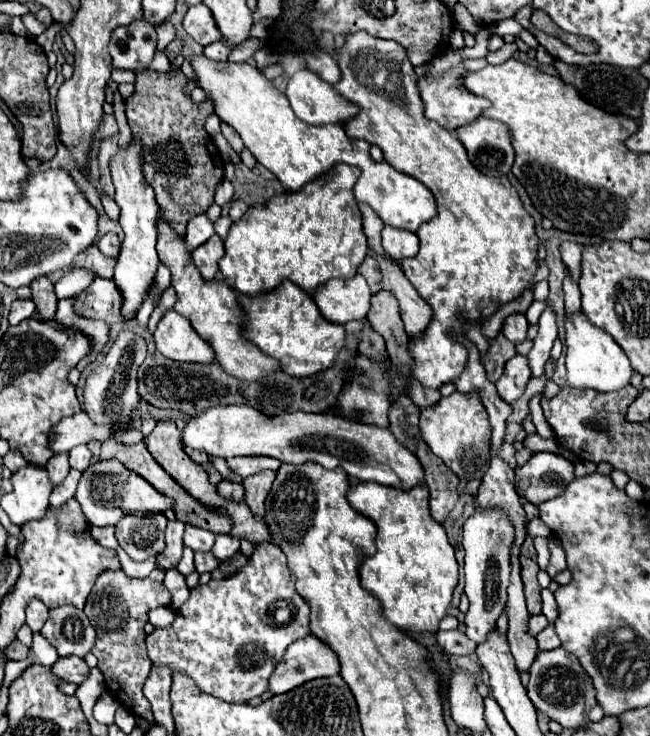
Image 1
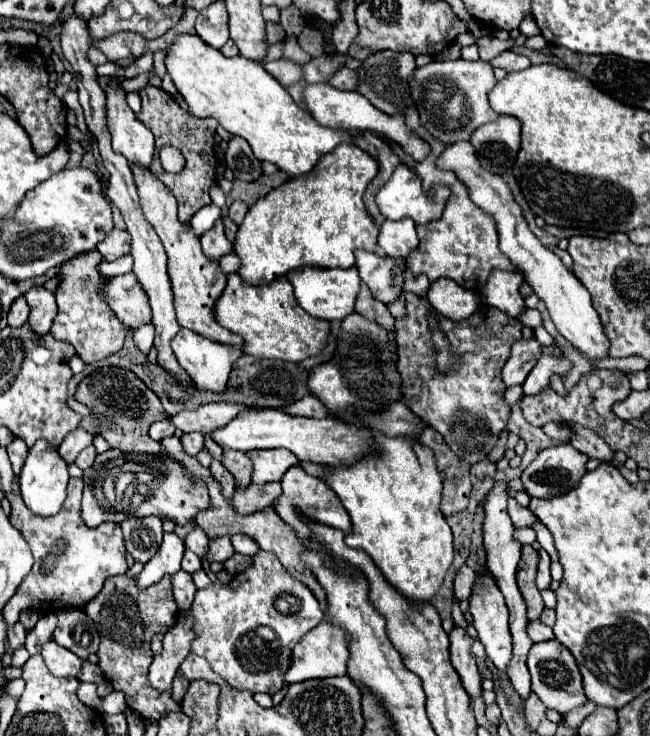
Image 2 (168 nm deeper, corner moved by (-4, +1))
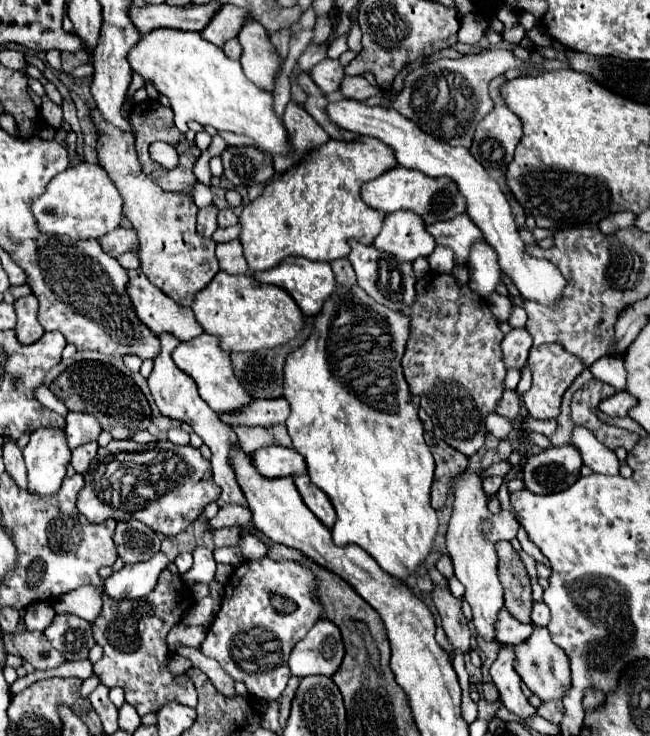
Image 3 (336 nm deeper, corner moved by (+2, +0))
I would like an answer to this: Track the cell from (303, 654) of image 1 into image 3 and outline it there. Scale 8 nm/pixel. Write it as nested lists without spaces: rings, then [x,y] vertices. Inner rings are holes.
[[[319,619],[301,639],[289,657],[291,675],[327,675],[331,677],[345,655],[341,631],[333,621]]]

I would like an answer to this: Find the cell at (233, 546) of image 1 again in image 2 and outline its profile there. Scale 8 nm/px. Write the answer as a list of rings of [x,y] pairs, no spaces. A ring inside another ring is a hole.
[[[235,534],[235,536],[231,536],[231,544],[233,544],[235,552],[245,554],[245,556],[253,556],[253,554],[259,552],[259,546],[257,546],[249,536],[245,536],[245,534]]]

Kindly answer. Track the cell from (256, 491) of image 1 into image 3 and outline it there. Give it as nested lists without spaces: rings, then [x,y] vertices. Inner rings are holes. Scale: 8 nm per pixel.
[[[223,505],[209,523],[213,529],[223,529],[223,527],[233,527],[233,525],[247,525],[251,521],[251,511],[241,507],[241,505]]]

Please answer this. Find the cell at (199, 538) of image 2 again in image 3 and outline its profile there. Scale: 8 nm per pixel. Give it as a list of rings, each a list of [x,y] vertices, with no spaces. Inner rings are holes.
[[[197,547],[193,551],[193,557],[195,557],[195,563],[193,567],[183,575],[185,583],[193,585],[193,583],[211,583],[213,577],[215,577],[215,559],[213,559],[213,553],[205,547]]]

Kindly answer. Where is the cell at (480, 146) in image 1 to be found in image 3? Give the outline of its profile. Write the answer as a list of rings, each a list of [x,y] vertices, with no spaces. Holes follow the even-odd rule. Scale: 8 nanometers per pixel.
[[[493,79],[489,84],[489,91],[494,101],[494,108],[489,115],[485,115],[485,119],[477,125],[477,131],[475,131],[475,137],[473,137],[473,145],[471,145],[471,155],[485,167],[485,169],[489,169],[489,171],[505,171],[505,167],[511,163],[511,159],[513,159],[513,151],[515,151],[515,147],[517,147],[517,143],[519,143],[519,139],[521,139],[521,135],[523,135],[523,129],[521,129],[521,119],[513,113],[513,111],[509,111],[507,107],[505,107],[505,103],[502,98],[499,96],[499,89],[491,89],[491,83],[493,83],[495,79]]]

